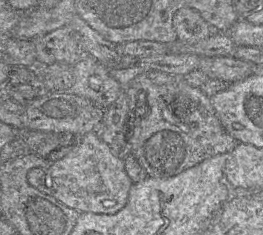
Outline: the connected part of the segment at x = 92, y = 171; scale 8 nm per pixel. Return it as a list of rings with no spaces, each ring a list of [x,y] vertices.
[[[96,132],[79,138],[74,149],[62,159],[51,163],[48,169],[33,168],[27,177],[31,186],[70,208],[81,213],[107,215],[116,214],[127,204],[133,184],[125,171],[124,160],[115,156]]]

